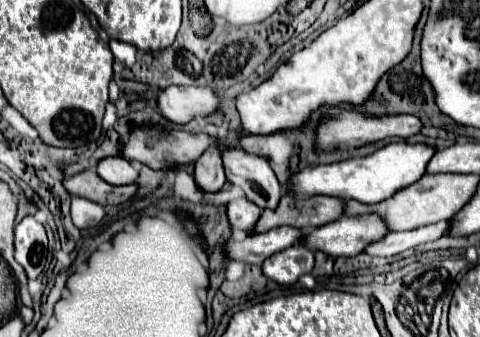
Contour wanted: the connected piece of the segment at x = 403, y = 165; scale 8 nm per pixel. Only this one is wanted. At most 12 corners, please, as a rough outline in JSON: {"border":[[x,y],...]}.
{"border":[[389,143],[307,167],[291,193],[375,205],[413,185],[435,147]]}

